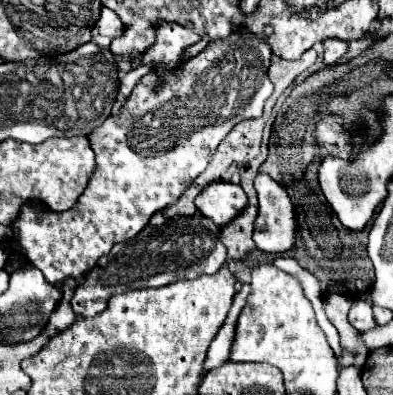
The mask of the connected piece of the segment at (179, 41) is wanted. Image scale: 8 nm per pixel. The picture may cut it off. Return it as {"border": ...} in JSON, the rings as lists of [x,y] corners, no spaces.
{"border":[[[168,23],[160,25],[156,33],[156,43],[150,47],[150,53],[144,53],[142,57],[136,57],[134,61],[140,63],[154,63],[160,65],[158,75],[174,69],[180,65],[180,55],[186,47],[194,45],[200,41],[198,35],[194,35],[190,29],[178,25],[178,23]]]}

